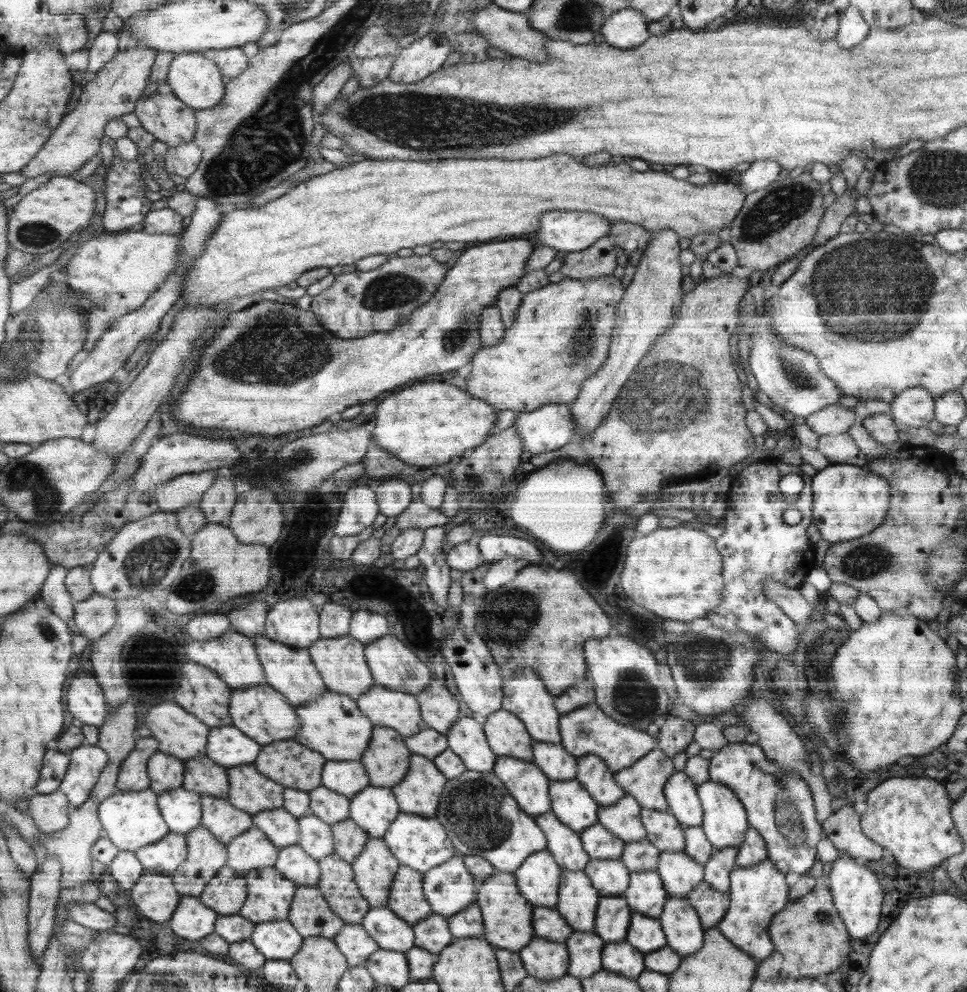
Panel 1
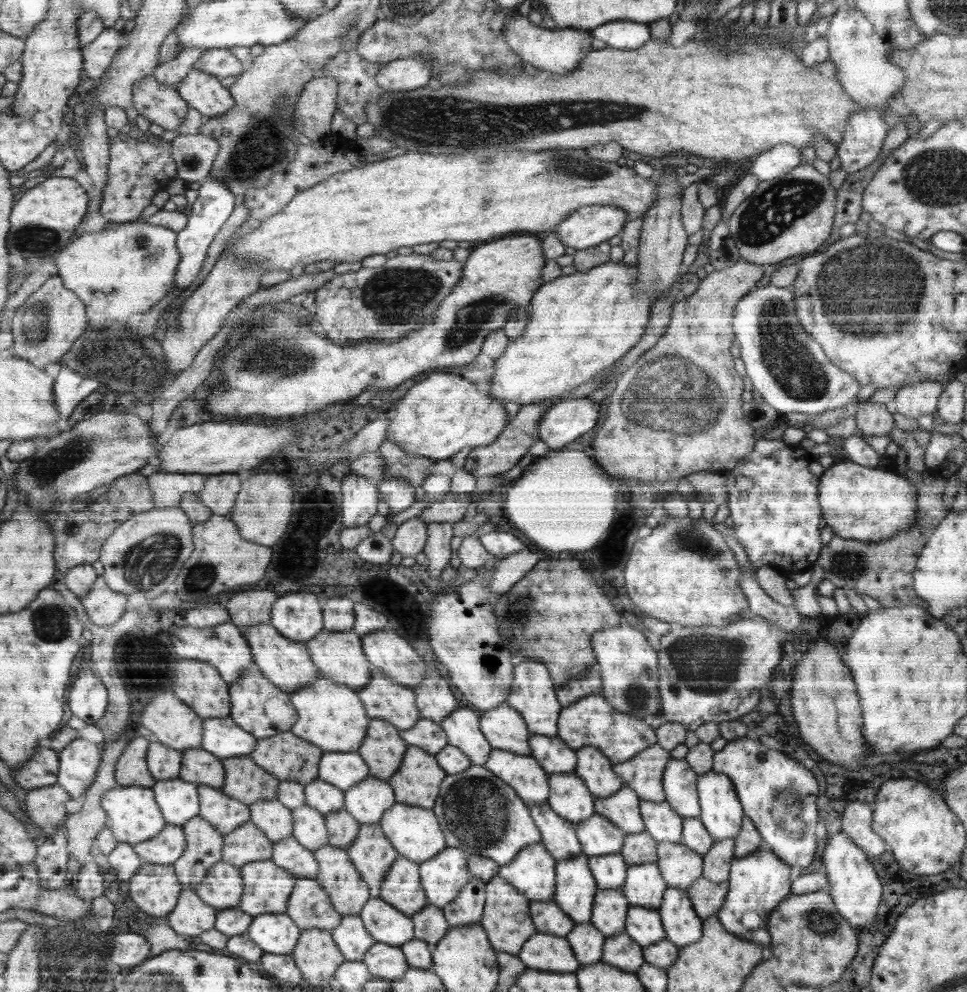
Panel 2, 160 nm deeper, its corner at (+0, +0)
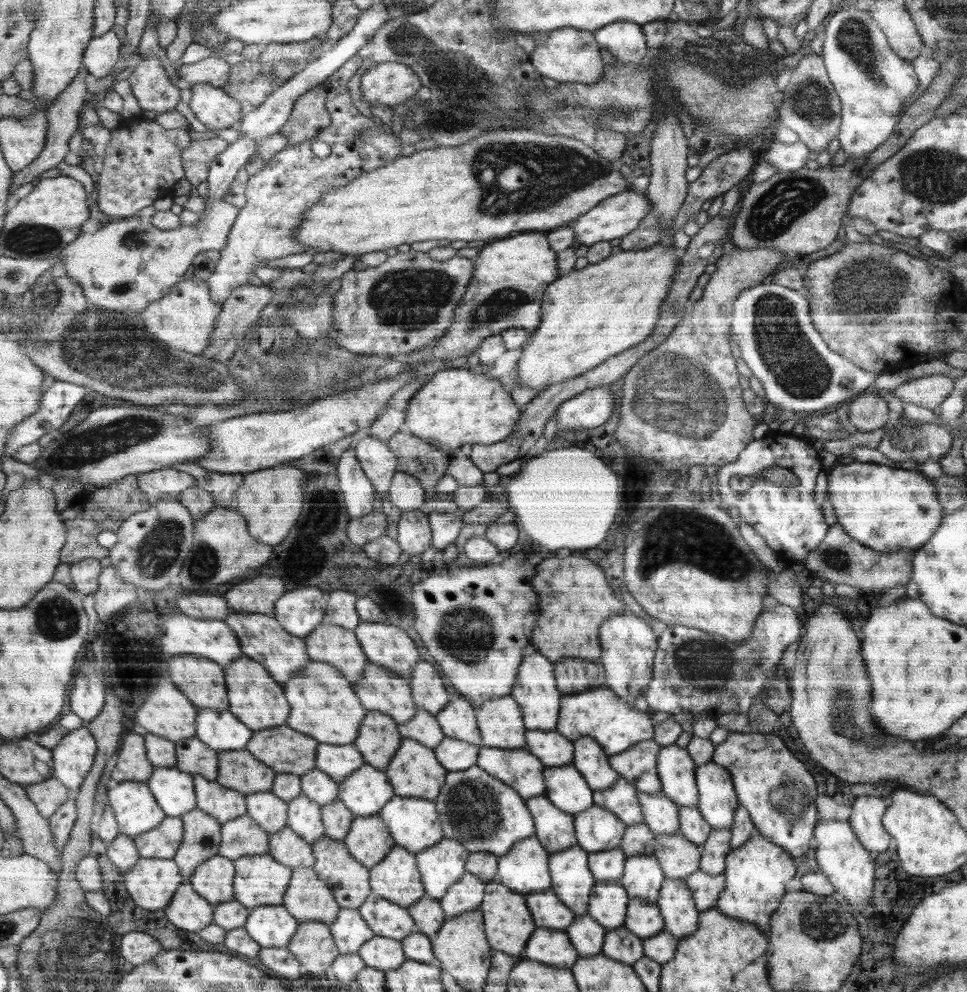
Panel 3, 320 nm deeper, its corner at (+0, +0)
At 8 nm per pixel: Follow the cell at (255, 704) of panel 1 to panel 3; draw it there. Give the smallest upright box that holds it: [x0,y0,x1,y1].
[225,656,292,731]

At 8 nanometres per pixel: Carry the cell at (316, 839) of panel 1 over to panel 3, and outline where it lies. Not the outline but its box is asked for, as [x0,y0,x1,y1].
[287,796,325,844]

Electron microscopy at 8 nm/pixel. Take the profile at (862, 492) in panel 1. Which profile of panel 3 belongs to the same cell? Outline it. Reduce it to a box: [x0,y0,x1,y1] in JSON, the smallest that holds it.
[827,460,945,553]

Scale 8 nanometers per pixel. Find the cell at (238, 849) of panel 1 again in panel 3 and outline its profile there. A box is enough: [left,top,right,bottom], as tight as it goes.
[217,816,269,862]

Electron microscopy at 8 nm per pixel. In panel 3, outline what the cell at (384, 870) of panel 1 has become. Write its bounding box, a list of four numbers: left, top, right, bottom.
[344,815,396,867]

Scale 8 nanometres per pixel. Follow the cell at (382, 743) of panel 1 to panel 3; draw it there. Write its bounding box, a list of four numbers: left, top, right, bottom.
[354,711,402,772]

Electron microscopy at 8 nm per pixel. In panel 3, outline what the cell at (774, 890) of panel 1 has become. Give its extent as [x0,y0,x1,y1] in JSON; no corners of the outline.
[715,833,796,932]

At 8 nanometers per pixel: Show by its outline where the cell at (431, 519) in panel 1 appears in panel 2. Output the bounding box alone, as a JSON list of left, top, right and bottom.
[418,494,473,524]

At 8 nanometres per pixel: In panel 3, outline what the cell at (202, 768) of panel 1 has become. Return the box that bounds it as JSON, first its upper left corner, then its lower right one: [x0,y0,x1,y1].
[175,736,220,781]

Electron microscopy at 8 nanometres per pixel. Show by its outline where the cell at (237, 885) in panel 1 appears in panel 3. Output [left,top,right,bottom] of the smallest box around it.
[189,854,236,904]

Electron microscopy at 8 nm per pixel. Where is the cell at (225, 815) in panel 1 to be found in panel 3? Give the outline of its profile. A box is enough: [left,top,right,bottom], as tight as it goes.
[193,776,248,824]

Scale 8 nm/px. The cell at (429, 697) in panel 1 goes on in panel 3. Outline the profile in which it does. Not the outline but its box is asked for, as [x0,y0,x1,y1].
[410,659,449,715]

